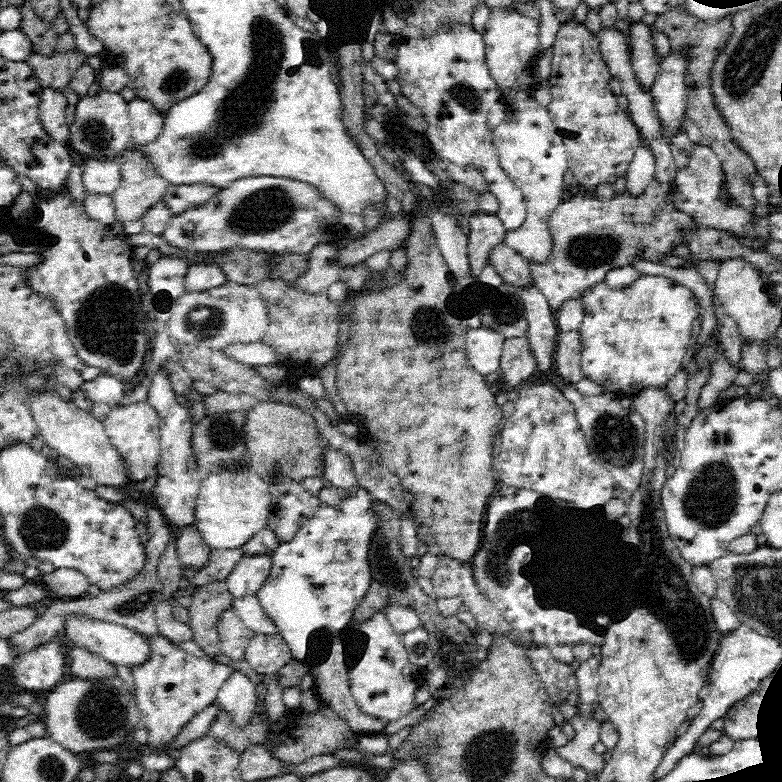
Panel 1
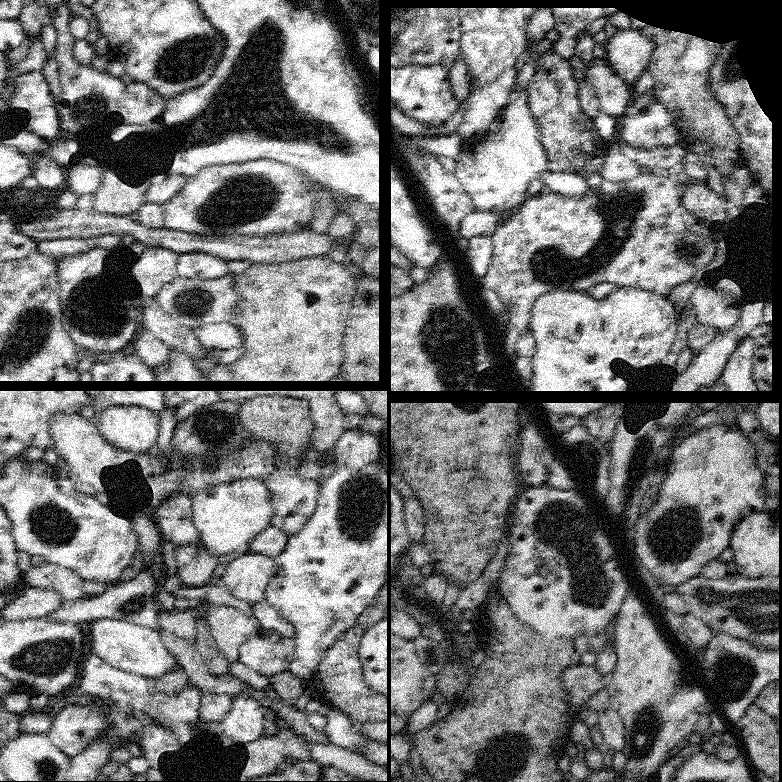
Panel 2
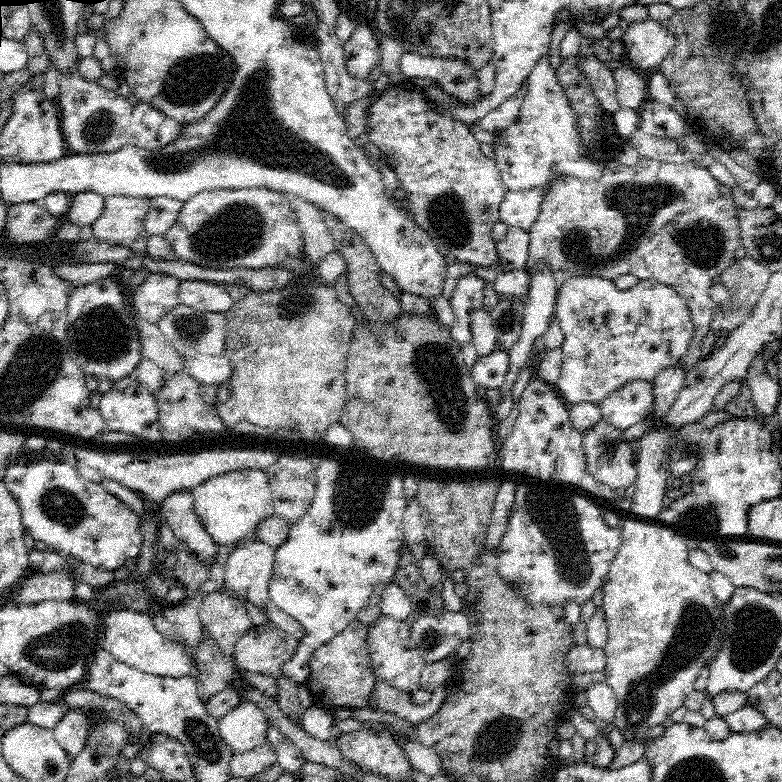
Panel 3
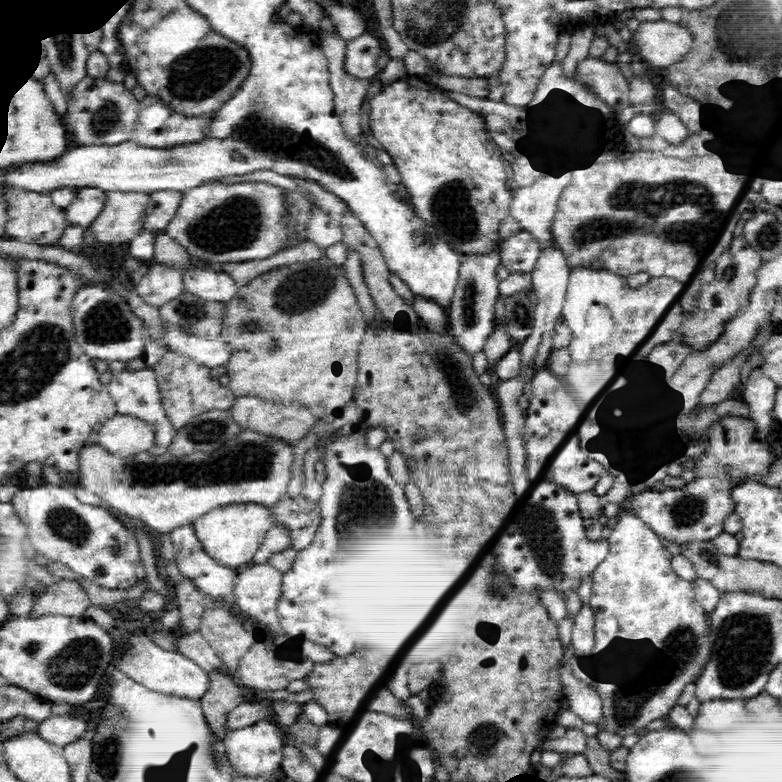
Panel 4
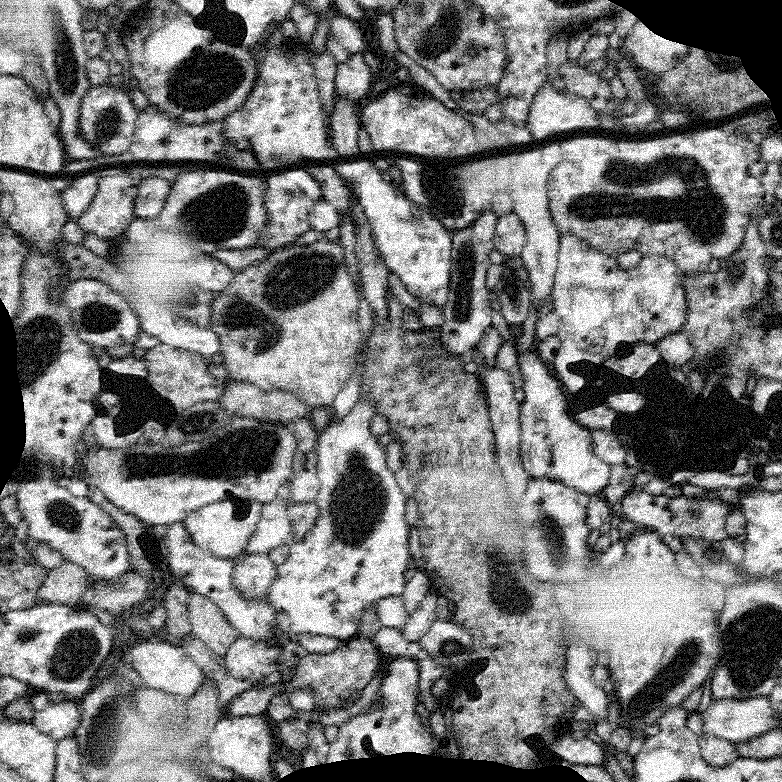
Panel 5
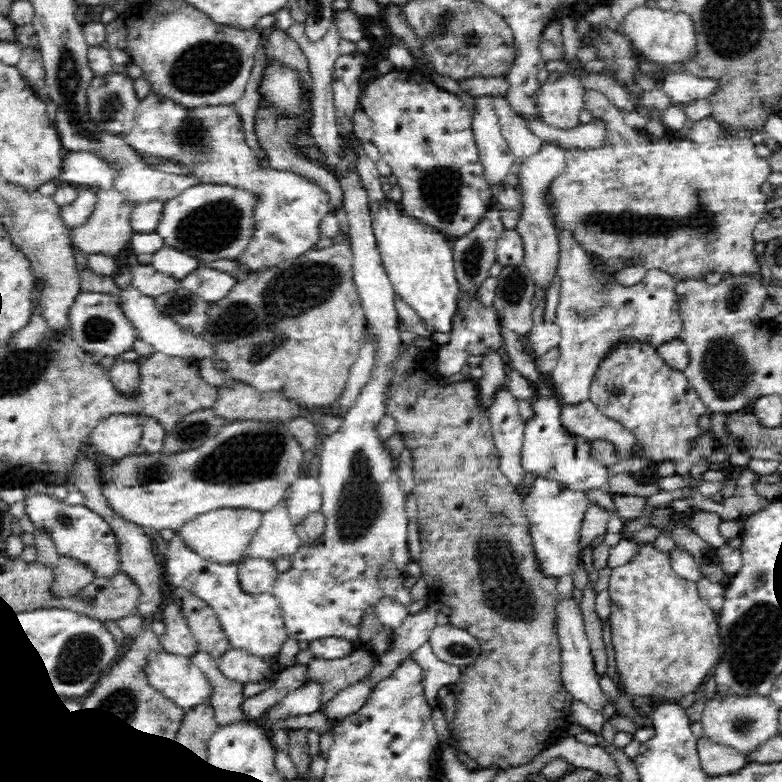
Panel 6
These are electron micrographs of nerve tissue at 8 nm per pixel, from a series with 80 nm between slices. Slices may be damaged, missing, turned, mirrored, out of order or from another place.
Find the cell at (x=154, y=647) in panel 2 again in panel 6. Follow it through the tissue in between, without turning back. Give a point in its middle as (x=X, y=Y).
(x=176, y=677)

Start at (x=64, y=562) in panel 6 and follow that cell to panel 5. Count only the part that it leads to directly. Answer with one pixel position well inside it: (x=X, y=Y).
(x=64, y=586)

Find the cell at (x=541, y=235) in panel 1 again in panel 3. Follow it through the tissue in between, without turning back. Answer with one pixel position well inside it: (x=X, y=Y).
(x=546, y=132)

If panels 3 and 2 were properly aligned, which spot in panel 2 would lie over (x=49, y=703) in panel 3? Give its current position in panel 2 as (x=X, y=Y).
(x=46, y=710)

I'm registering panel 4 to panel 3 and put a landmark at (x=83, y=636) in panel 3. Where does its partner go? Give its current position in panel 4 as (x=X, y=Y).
(x=89, y=654)

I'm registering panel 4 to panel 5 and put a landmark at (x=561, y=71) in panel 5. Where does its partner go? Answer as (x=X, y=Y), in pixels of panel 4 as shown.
(x=569, y=62)

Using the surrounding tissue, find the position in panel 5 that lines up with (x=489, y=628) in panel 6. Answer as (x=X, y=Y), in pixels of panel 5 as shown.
(x=489, y=625)

